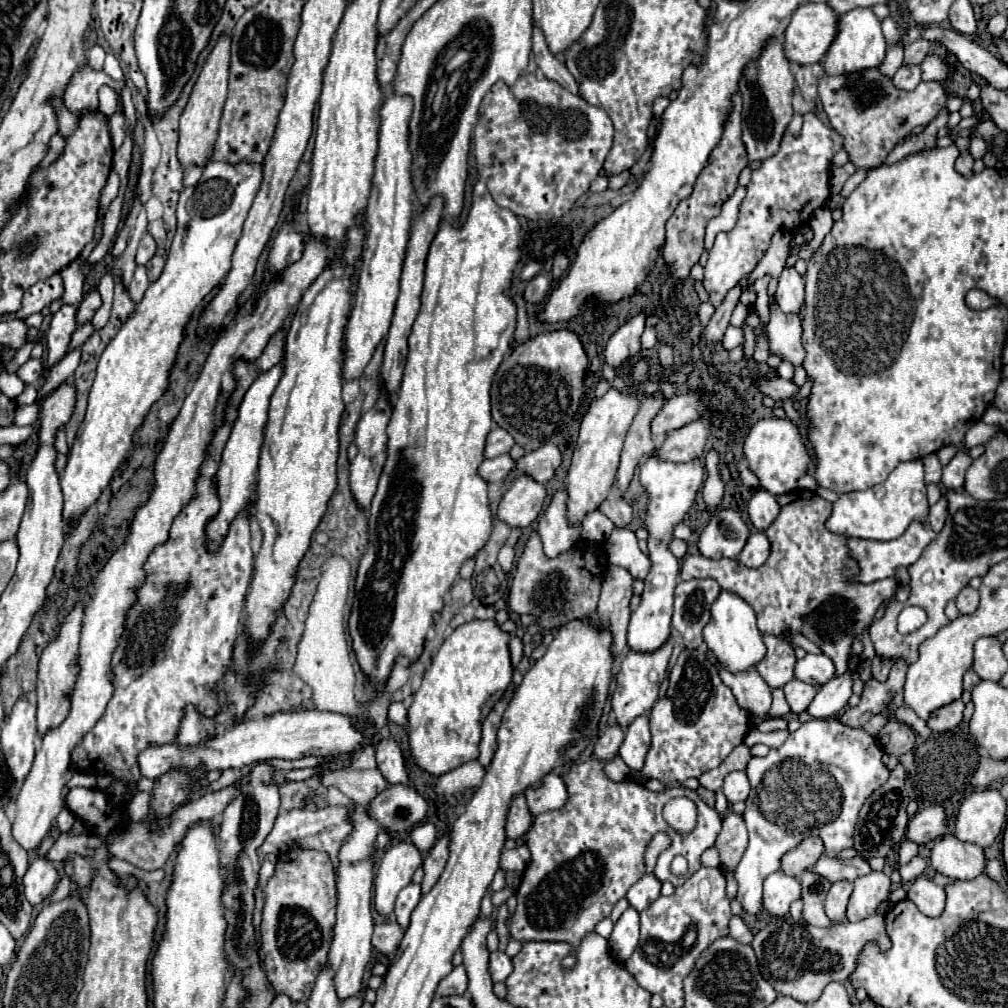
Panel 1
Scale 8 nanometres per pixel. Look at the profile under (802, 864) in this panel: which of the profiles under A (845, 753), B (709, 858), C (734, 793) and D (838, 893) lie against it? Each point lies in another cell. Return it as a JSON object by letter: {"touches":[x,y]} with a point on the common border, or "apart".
{"A":{"touches":[799,843]},"B":"apart","C":"apart","D":"apart"}

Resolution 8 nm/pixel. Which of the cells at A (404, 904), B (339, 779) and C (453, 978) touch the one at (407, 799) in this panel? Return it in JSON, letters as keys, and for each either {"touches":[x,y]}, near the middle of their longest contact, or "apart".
{"A":"apart","B":{"touches":[377,795]},"C":"apart"}

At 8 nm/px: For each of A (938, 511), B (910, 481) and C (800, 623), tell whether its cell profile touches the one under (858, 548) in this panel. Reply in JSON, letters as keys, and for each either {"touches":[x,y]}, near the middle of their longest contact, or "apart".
{"A":{"touches":[930,526]},"B":{"touches":[887,540]},"C":{"touches":[857,569]}}

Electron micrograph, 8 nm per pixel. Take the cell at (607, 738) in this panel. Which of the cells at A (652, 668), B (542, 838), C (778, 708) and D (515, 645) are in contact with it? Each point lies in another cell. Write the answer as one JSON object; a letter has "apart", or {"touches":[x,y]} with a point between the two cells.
{"A":{"touches":[619,725]},"B":{"touches":[596,758]},"C":"apart","D":"apart"}

